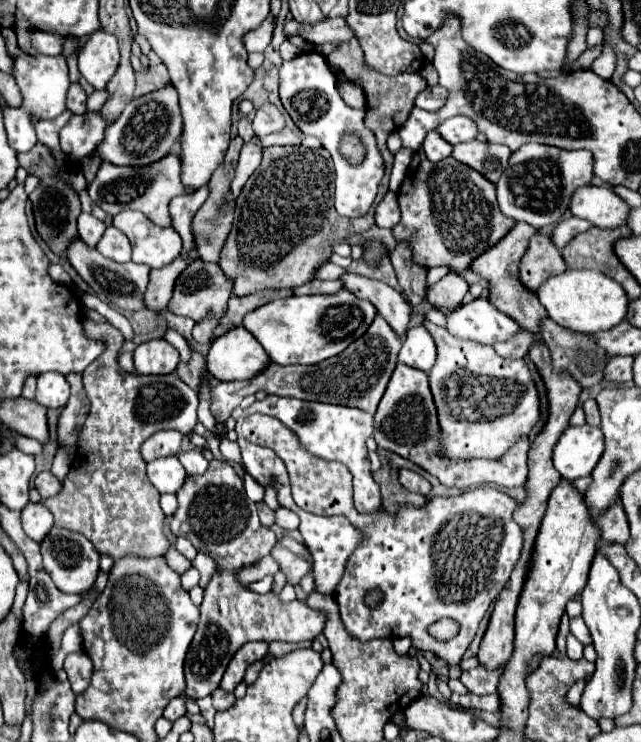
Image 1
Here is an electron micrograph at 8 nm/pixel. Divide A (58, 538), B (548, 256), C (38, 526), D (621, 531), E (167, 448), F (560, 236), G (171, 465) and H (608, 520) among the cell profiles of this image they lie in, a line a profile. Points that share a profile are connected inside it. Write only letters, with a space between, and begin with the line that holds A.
A
B
C
D H
E
F
G

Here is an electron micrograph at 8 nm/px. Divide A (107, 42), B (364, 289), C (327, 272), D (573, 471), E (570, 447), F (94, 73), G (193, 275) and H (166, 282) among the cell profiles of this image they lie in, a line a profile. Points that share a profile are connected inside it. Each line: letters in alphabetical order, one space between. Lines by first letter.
A F
B
C
D E
G
H

